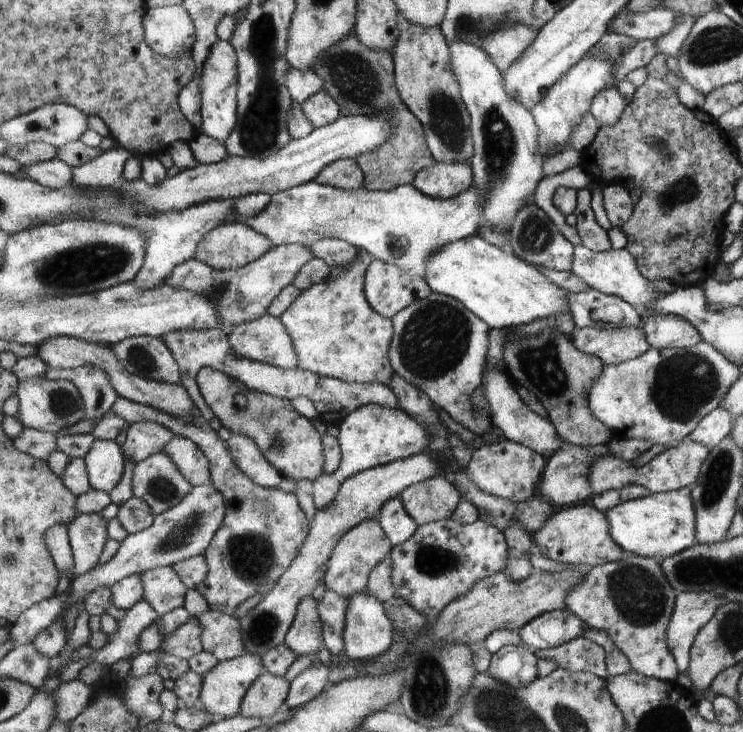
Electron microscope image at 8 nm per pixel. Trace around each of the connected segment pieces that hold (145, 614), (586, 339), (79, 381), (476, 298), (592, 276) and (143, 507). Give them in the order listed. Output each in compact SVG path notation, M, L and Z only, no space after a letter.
M143 600L126 610L125 618L117 623L117 632L108 636L108 643L101 649L97 649L93 654L93 660L109 664L117 664L129 656L140 656L139 636L141 632L147 630L149 626L155 624L161 616L149 601Z
M577 328L571 338L581 352L601 358L607 366L639 358L652 348L642 328Z
M85 364L74 369L49 367L47 379L65 379L73 381L80 389L85 400L85 419L102 419L111 412L118 399L118 392L109 380L109 372L101 364Z
M482 236L455 240L441 248L441 252L433 252L433 256L429 256L425 278L433 292L460 300L491 329L517 328L537 319L571 312L567 304L569 290L553 284L543 272L515 252L499 248Z
M585 245L575 246L575 249L576 255L573 258L573 268L571 268L573 273L581 278L583 282L587 282L591 288L608 295L618 296L634 307L647 306L651 302L657 302L657 300L665 298L665 294L669 294L669 290L672 289L668 285L665 292L659 292L653 281L645 278L644 274L639 270L635 256L627 248L612 249L604 253L593 252Z
M133 496L120 506L117 517L123 531L128 531L128 534L132 535L147 530L153 524L156 514L145 500Z

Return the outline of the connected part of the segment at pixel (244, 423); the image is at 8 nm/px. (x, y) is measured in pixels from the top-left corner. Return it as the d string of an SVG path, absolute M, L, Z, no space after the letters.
M203 368L198 376L198 383L200 384L202 396L207 401L214 415L221 421L221 424L231 430L231 432L241 434L254 442L264 458L269 460L269 464L273 464L277 468L277 472L283 478L288 478L293 480L293 482L306 480L314 483L325 474L325 454L322 436L315 430L315 426L313 426L311 421L303 418L293 408L291 402L247 388L241 380L227 376L224 372L219 372L214 368Z

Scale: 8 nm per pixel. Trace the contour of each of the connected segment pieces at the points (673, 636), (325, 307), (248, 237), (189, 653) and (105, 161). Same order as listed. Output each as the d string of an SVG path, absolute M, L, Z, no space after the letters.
M676 592L667 642L680 672L688 667L689 648L697 631L711 620L715 610L723 603L723 598L711 592Z
M359 248L361 254L353 262L351 268L335 268L329 274L327 280L321 284L302 292L293 306L283 316L281 322L288 328L289 336L292 336L293 346L299 356L299 369L325 376L325 378L336 378L345 382L353 383L383 383L391 384L396 372L390 361L390 344L394 336L393 319L381 316L365 296L365 275L369 265L376 259L367 250Z
M233 222L233 224L222 224L214 228L205 235L201 240L200 246L196 254L197 260L201 260L203 264L208 264L213 270L237 270L245 268L253 262L257 262L263 255L274 247L273 240L269 240L268 236L263 236L257 230L249 228L241 222Z
M192 617L187 624L183 624L175 632L163 637L160 650L183 660L191 660L193 656L204 651L204 644L201 640L203 631L201 620L198 617Z
M125 147L113 148L95 160L73 168L73 180L86 189L115 188L123 182L123 168L131 157Z

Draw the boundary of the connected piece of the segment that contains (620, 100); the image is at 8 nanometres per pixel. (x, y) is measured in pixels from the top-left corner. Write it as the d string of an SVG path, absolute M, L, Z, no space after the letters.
M613 86L613 88L605 88L593 98L590 112L598 126L615 126L621 120L629 103L621 96L617 86Z

